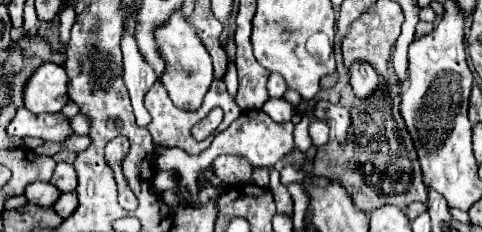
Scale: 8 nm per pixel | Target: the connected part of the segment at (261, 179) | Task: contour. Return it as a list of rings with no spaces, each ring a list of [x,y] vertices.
[[[270,167],[254,168],[251,183],[260,187],[267,187],[269,184]]]

